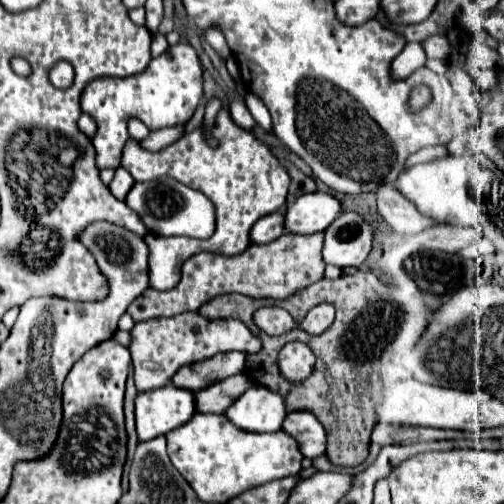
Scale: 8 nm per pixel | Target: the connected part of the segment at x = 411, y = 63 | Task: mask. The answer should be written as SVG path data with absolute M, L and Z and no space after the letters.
M407 43L405 49L395 57L393 61L393 77L395 79L405 79L409 77L413 71L417 71L419 67L423 67L427 61L425 57L425 51L423 51L423 45L421 43Z

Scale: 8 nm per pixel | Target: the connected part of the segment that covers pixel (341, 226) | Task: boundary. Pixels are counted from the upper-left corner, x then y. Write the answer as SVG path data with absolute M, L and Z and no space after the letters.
M341 213L325 231L323 259L329 265L359 267L373 247L373 227L361 215Z

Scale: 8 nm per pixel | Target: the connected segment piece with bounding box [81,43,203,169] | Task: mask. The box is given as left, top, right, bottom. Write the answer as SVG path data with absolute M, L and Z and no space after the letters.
M189 43L169 47L163 55L151 59L149 67L143 73L125 79L101 77L91 81L83 91L81 109L97 121L97 133L93 137L93 145L97 151L97 167L99 169L119 167L123 145L129 139L127 133L129 117L141 119L153 131L161 127L173 127L177 123L187 123L193 117L201 99L203 99L203 69L195 49Z

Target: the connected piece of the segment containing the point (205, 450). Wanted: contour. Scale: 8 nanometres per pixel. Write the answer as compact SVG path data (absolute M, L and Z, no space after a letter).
M195 413L187 425L167 433L167 453L173 467L205 503L227 503L247 489L297 475L303 459L297 441L289 433L249 433L235 427L227 415L211 413Z

